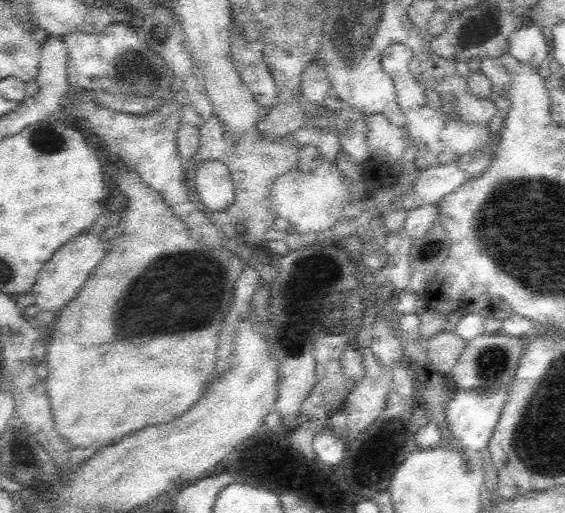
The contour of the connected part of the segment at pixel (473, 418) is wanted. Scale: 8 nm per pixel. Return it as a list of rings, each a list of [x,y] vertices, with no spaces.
[[[508,385],[501,388],[486,390],[456,390],[456,395],[446,405],[446,423],[456,447],[468,448],[483,453],[486,451],[495,425],[508,397]]]

